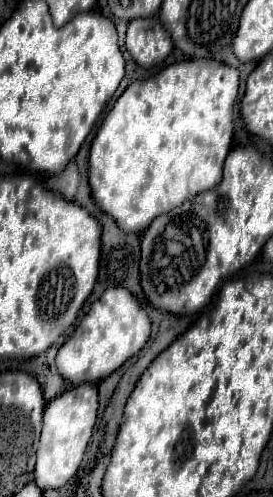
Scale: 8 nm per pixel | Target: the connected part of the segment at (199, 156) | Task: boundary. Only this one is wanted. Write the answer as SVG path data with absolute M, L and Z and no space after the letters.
M188 59L172 63L158 75L134 81L102 121L92 147L88 183L96 205L126 233L144 233L154 217L182 205L182 201L214 189L222 179L222 165L232 145L234 101L238 95L238 69L214 59Z

